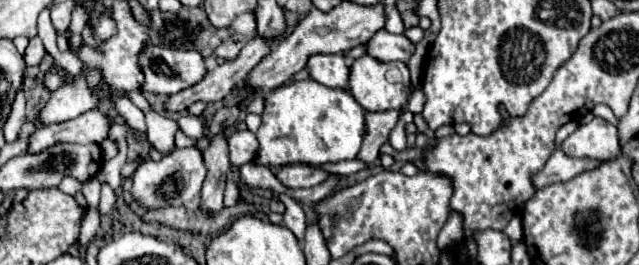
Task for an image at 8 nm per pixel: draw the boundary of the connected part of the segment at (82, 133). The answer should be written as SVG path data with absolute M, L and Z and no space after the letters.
M90 110L84 112L82 116L62 122L62 124L54 124L50 128L36 128L38 132L34 132L28 138L28 148L26 152L30 154L40 154L46 148L60 144L60 142L74 142L74 144L100 144L106 136L108 136L108 128L112 124L112 118L102 114L100 110Z

